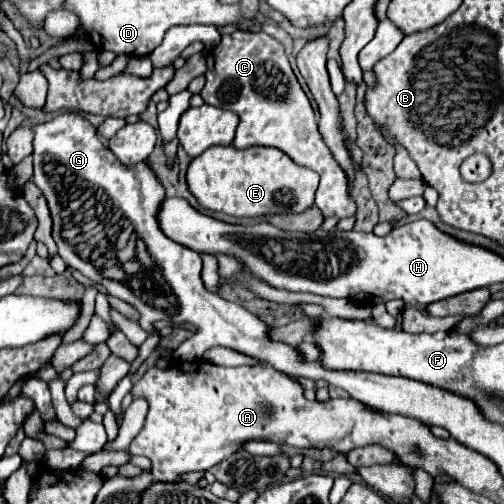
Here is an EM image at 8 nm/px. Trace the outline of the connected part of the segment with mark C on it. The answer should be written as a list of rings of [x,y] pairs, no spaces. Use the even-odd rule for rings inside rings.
[[[232,32],[224,34],[220,46],[212,50],[214,60],[208,64],[206,86],[200,96],[206,104],[216,108],[232,110],[238,114],[240,124],[236,128],[234,146],[272,146],[286,152],[296,164],[312,168],[320,176],[320,186],[316,190],[316,206],[328,216],[346,218],[356,212],[356,204],[350,198],[348,178],[338,162],[332,158],[328,146],[324,144],[318,124],[310,106],[308,96],[300,88],[284,46],[268,34],[250,34],[250,32]],[[282,84],[288,84],[288,92],[282,96]],[[282,96],[282,98],[266,98]]]

